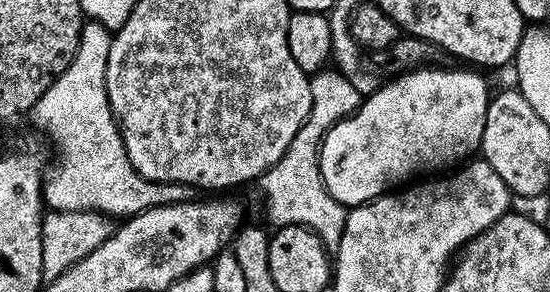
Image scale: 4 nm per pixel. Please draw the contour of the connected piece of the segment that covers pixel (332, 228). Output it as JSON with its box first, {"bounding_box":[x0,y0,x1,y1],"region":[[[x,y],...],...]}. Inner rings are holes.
{"bounding_box":[257,68,361,248],"region":[[[324,68],[318,74],[310,75],[311,79],[311,111],[301,124],[297,136],[289,144],[289,148],[270,166],[257,186],[263,189],[263,202],[271,213],[276,227],[307,226],[322,240],[328,248],[338,248],[345,228],[348,211],[333,196],[329,196],[327,185],[323,182],[319,167],[319,150],[323,146],[325,136],[343,118],[350,118],[359,109],[361,95],[357,88],[345,75],[334,68]]]}

